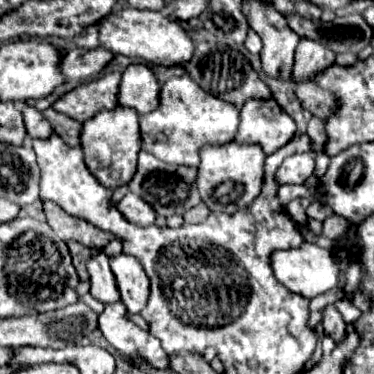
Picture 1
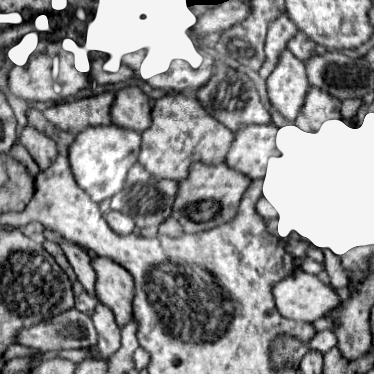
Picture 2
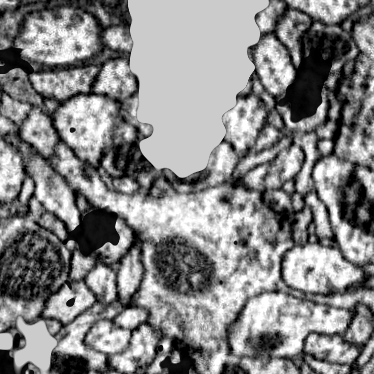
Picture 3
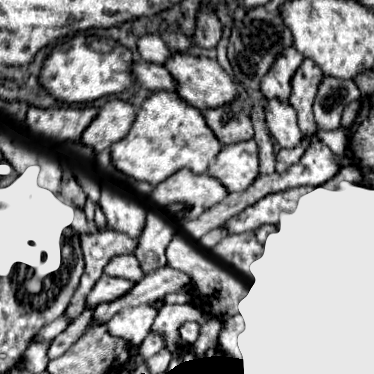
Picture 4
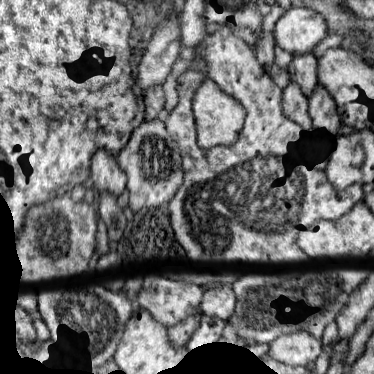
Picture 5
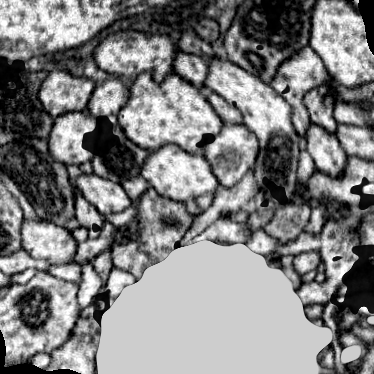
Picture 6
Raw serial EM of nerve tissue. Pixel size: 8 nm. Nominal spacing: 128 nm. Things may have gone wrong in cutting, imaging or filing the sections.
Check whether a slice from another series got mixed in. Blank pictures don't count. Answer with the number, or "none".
5

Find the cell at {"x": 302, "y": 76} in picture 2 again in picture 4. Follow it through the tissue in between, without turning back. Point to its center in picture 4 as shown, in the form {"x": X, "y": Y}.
{"x": 281, "y": 118}

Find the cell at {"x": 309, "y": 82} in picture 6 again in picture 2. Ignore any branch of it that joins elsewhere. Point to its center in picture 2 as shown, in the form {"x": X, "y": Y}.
{"x": 279, "y": 31}

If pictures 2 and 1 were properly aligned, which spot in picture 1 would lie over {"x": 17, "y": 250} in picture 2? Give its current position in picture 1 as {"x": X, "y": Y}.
{"x": 26, "y": 244}

